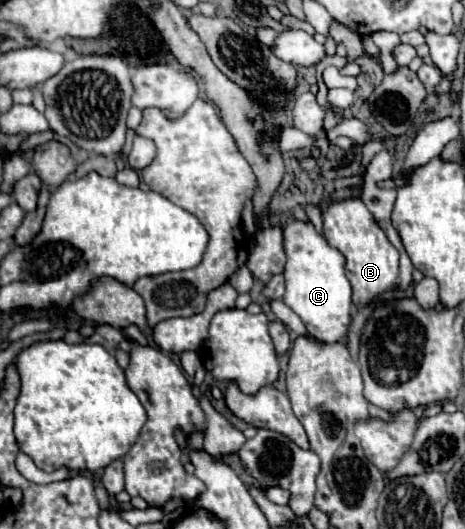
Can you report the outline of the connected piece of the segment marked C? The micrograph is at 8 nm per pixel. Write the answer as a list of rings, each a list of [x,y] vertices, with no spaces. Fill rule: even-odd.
[[[288,221],[284,227],[284,251],[286,251],[286,293],[284,303],[304,321],[308,333],[320,341],[336,343],[346,339],[352,309],[352,287],[344,271],[344,255],[328,245],[322,233],[314,229],[310,221]]]

